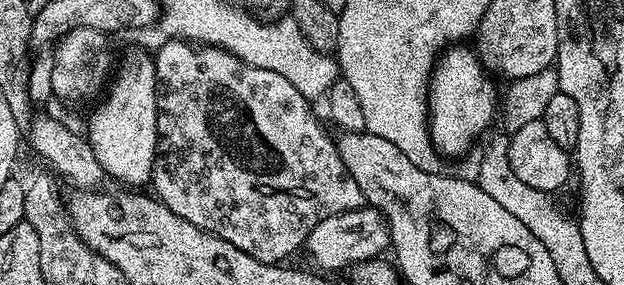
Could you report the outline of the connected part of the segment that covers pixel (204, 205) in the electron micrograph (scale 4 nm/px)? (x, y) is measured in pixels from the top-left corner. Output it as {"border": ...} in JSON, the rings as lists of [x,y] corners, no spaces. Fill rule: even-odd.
{"border":[[[167,40],[166,43],[155,49],[154,59],[157,78],[159,80],[159,100],[157,102],[157,148],[156,163],[153,166],[150,181],[151,191],[156,199],[165,204],[179,218],[194,222],[201,230],[216,235],[226,242],[233,243],[239,250],[245,251],[253,258],[266,264],[284,262],[296,247],[303,245],[308,235],[320,220],[330,215],[342,214],[344,211],[353,211],[365,203],[364,192],[354,182],[354,178],[346,170],[340,157],[337,141],[328,137],[328,132],[316,121],[312,113],[313,106],[310,100],[301,94],[286,80],[282,74],[272,70],[260,69],[258,66],[239,60],[232,52],[215,46],[197,46],[186,40]]]}

